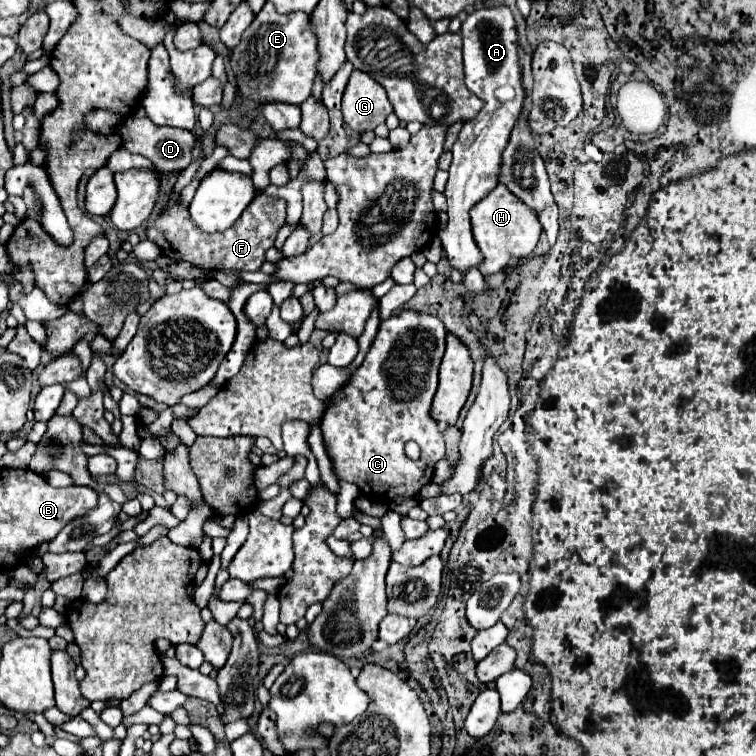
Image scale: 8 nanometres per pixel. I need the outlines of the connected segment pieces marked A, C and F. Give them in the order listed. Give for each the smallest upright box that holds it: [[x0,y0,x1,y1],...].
[[439,6,527,272],[321,310,447,502],[147,190,287,272]]

